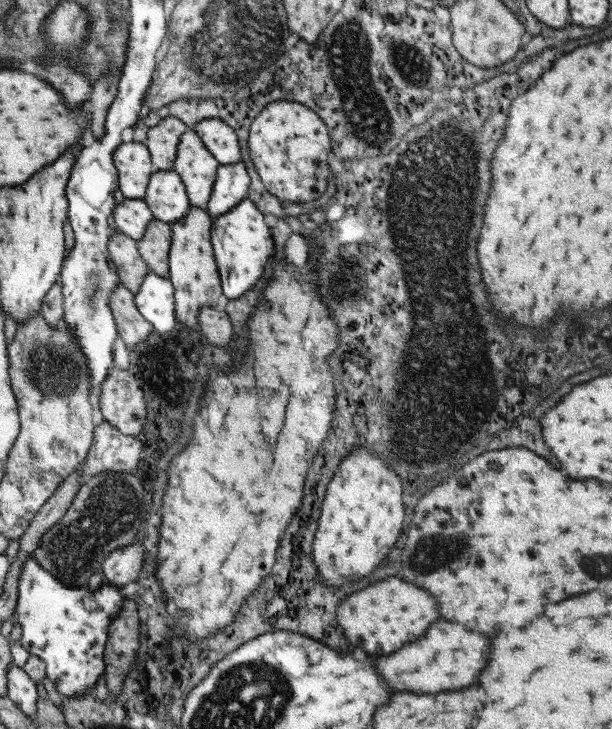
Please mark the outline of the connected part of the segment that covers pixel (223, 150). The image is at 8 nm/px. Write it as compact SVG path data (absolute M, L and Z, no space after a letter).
M206 118L194 124L193 129L221 165L242 161L238 135L223 120Z

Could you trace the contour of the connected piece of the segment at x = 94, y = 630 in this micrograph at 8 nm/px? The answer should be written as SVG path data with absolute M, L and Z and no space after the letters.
M30 556L20 569L17 604L11 620L21 626L22 634L19 640L21 645L31 655L40 657L40 660L46 664L45 676L53 682L56 690L63 697L82 698L91 692L98 678L105 674L103 658L106 642L108 642L108 626L120 612L124 600L126 600L126 594L122 593L120 585L103 581L96 591L90 591L87 585L72 587L61 583L50 572L45 571L34 556Z

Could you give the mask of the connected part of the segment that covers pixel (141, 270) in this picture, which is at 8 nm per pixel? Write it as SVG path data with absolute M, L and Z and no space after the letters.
M120 232L112 237L108 244L110 259L116 267L121 284L136 294L147 276L146 274L151 270L138 252L136 240L130 239L130 236Z

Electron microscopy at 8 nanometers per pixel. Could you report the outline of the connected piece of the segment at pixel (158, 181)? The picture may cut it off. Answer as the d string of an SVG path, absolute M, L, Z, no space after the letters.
M156 170L148 182L144 202L155 220L172 225L190 211L189 196L180 175L174 170Z

